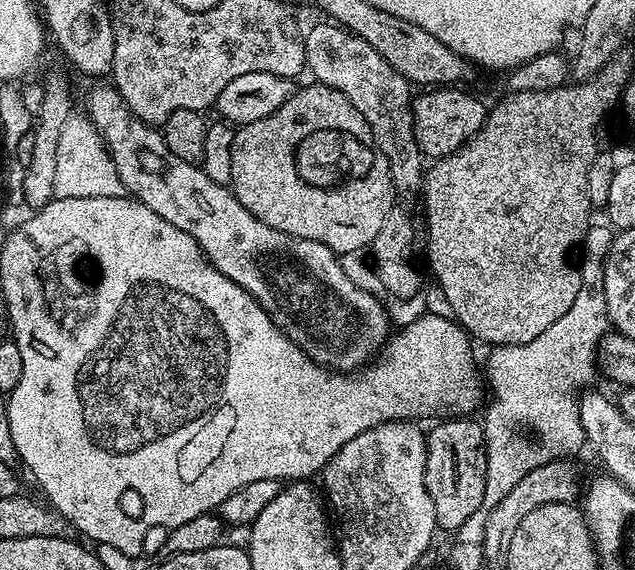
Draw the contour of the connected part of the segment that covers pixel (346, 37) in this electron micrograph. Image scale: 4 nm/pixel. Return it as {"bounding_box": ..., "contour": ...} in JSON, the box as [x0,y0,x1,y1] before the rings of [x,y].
{"bounding_box":[303,22,425,193],"contour":[[[323,22],[327,24],[315,24],[310,29],[306,29],[303,41],[305,42],[305,58],[307,59],[306,71],[312,72],[314,79],[318,83],[329,86],[349,98],[353,106],[365,118],[365,122],[371,127],[373,142],[377,142],[377,150],[385,154],[389,162],[389,174],[395,187],[396,193],[403,192],[418,193],[423,187],[423,177],[425,175],[425,157],[417,146],[417,138],[413,130],[413,88],[408,84],[405,77],[397,74],[369,42],[365,42],[359,36],[354,36],[346,28],[334,23]]]}

